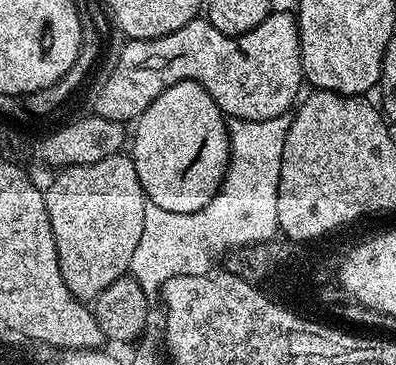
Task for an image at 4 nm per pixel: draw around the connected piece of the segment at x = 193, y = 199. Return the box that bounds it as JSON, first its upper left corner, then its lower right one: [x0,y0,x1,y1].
[130,83,228,213]

